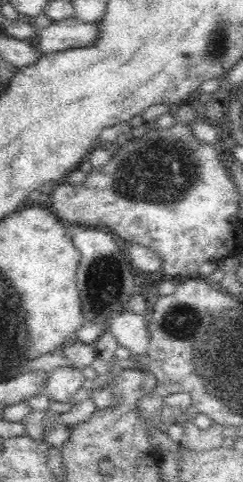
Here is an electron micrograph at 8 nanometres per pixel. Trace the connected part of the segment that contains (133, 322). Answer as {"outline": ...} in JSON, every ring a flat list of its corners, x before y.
{"outline":[[125,307,109,320,106,329,116,337,119,346,125,346,136,358,140,358,149,345,147,321,147,316]]}

